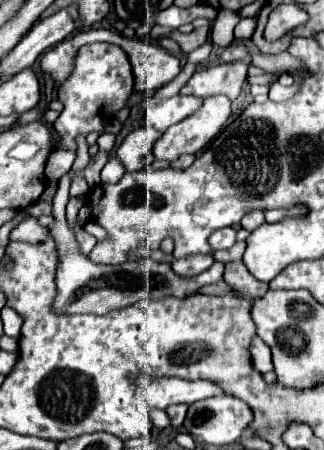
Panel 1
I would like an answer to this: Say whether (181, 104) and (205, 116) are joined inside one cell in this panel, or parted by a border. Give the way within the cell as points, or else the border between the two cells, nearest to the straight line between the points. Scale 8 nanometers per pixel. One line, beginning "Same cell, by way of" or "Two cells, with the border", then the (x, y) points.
Two cells, with the border (163, 132), (166, 132), (172, 125), (186, 120), (186, 117), (189, 117), (192, 113), (195, 113), (202, 106), (203, 100)

